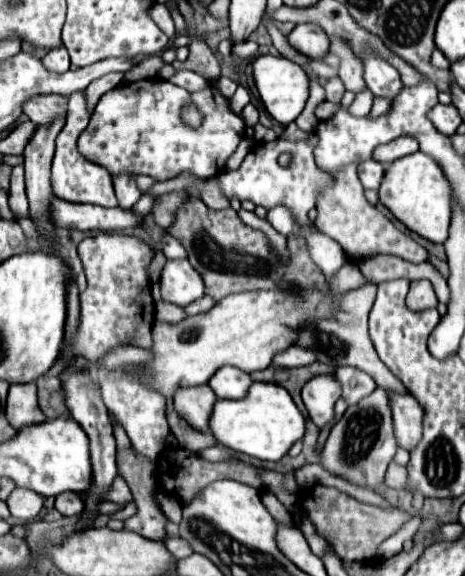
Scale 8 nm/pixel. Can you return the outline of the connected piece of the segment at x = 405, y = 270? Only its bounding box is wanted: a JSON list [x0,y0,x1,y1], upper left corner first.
[359,255,449,303]

